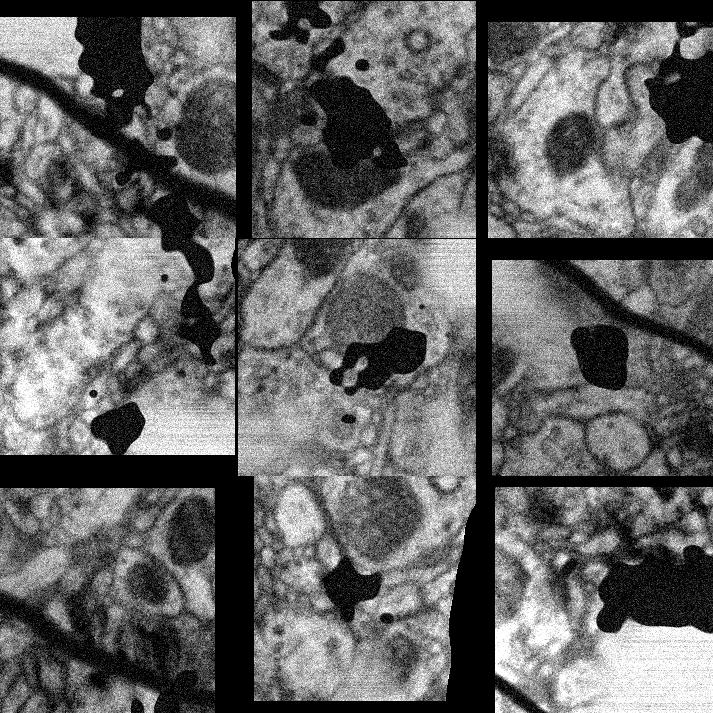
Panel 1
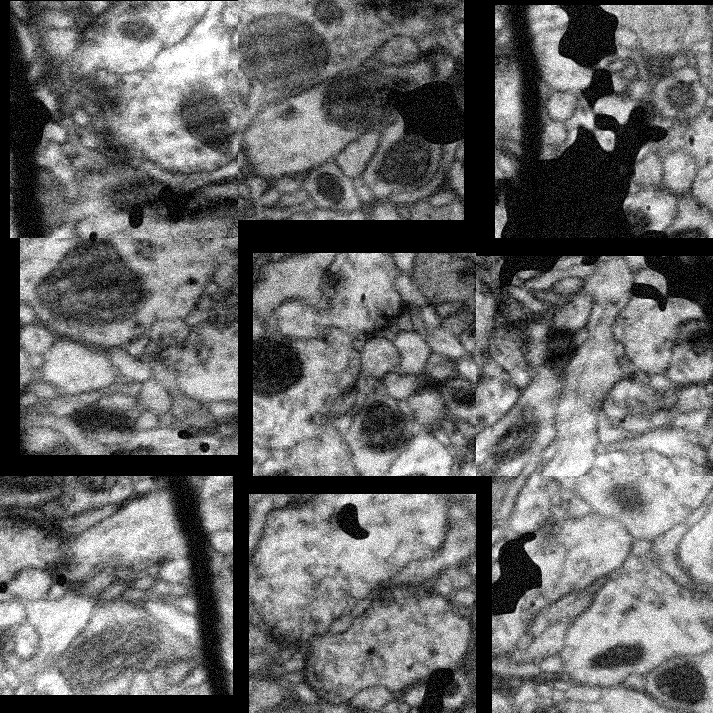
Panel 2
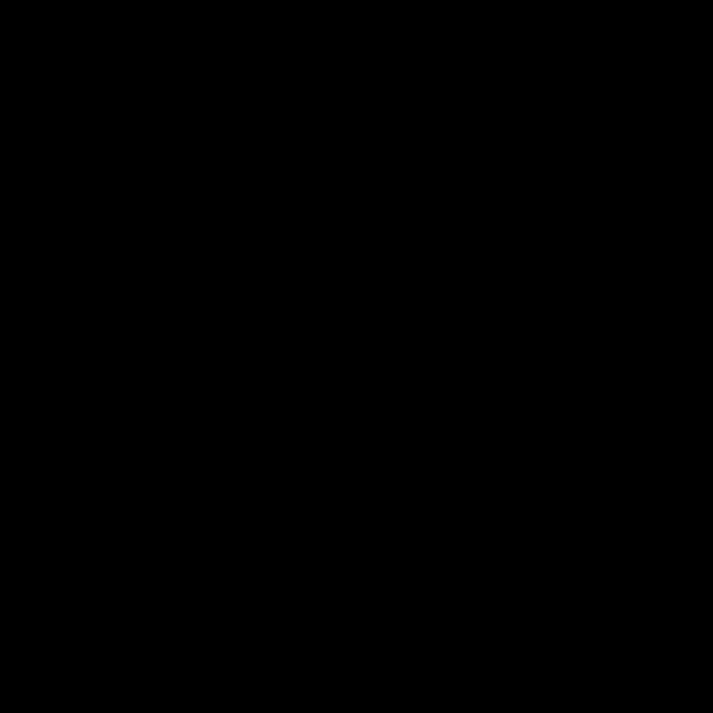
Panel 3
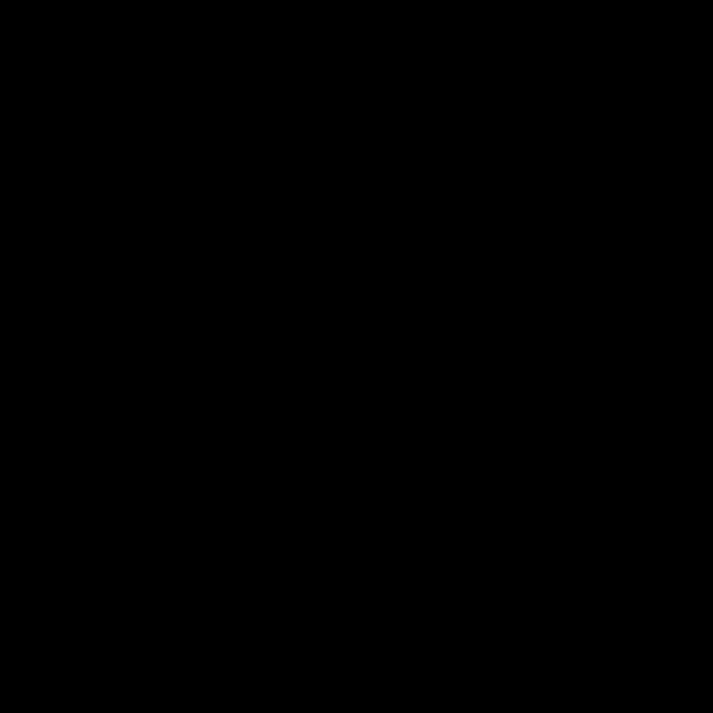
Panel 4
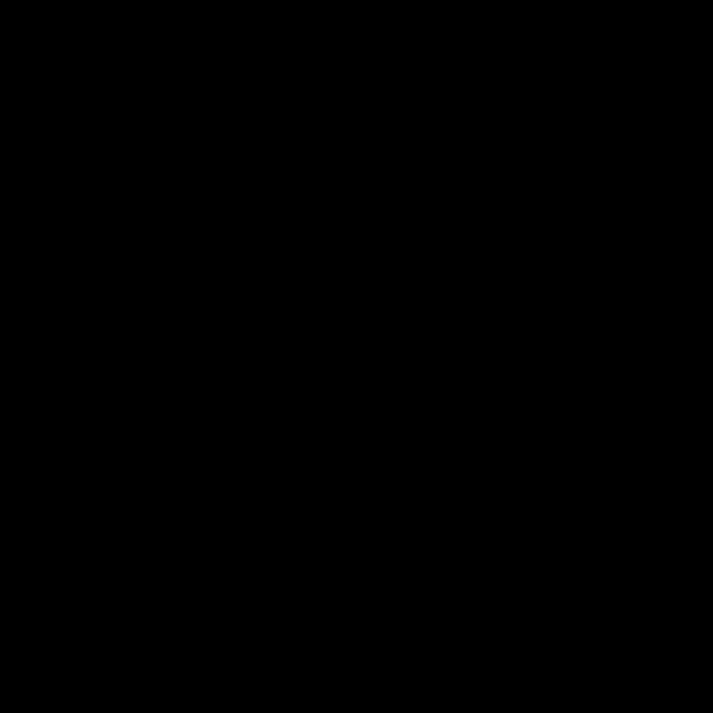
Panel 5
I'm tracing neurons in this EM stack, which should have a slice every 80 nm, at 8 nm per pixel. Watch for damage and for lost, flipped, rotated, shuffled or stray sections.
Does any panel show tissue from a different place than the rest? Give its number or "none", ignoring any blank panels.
none

